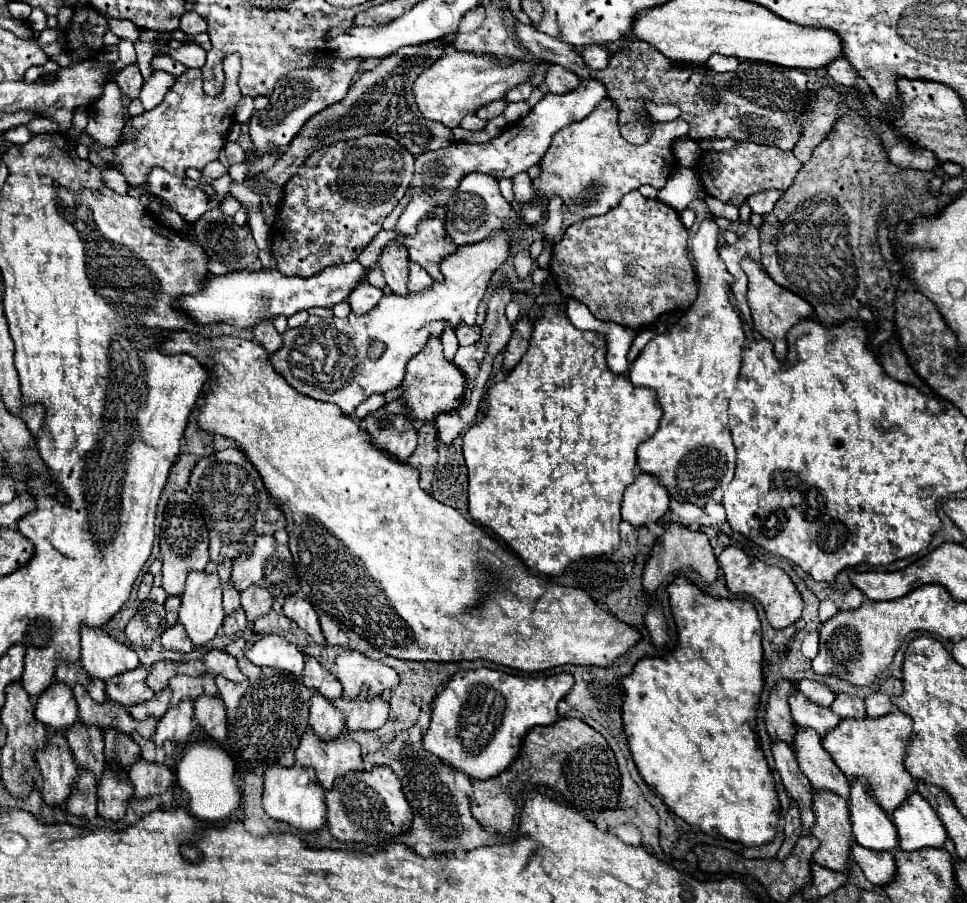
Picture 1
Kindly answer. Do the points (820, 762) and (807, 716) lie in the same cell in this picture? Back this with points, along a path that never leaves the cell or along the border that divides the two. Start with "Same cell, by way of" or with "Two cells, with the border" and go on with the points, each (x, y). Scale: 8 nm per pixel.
Two cells, with the border (797, 726), (801, 727), (802, 729), (813, 729), (816, 733), (819, 733), (819, 736), (822, 738)

